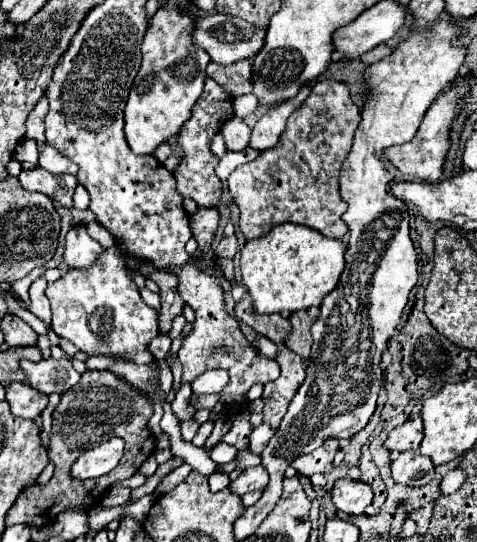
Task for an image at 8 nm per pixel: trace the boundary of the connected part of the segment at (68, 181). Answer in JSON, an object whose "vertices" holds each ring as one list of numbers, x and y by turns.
{"vertices":[[36,167,30,171,22,171,18,179,24,189,40,191,50,199,58,201,62,207,72,209,72,195,78,185,78,179,74,175,54,175,44,171,42,167]]}

